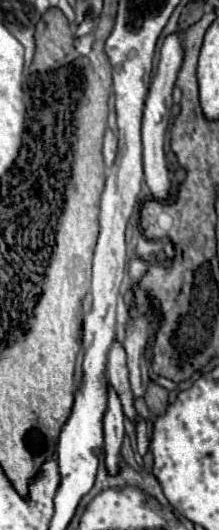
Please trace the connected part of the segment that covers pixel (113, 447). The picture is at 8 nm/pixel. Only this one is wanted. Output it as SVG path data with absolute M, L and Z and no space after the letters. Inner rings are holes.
M107 384L107 410L103 416L103 434L105 434L105 464L111 474L117 472L117 464L121 460L121 442L125 436L123 428L123 410L119 394L111 384Z

